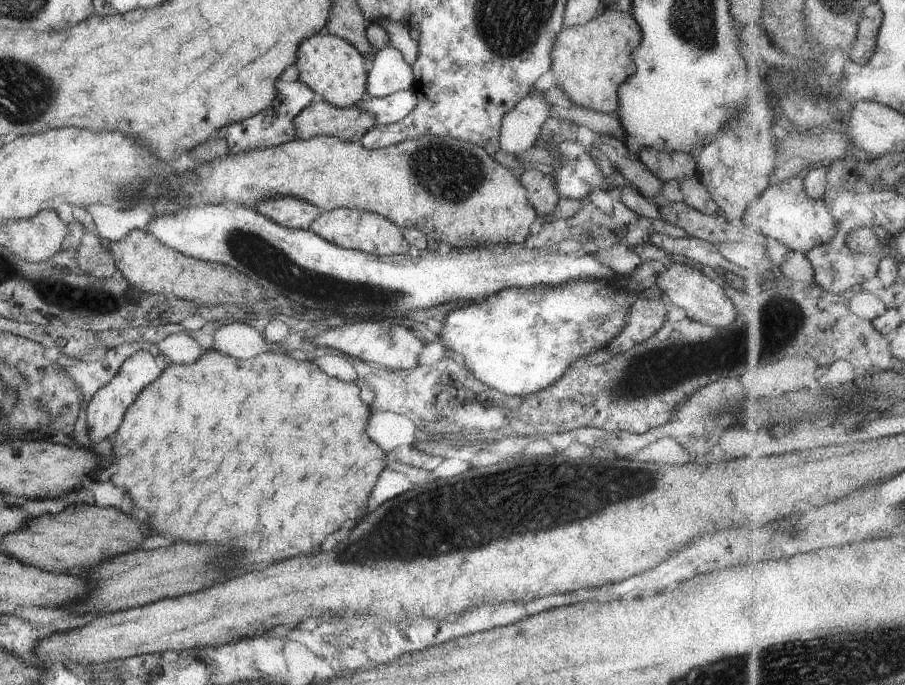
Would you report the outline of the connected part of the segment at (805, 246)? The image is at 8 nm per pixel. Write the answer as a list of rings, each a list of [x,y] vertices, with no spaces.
[[[795,177],[777,186],[771,186],[763,194],[759,208],[757,208],[757,202],[751,201],[751,204],[745,207],[739,225],[747,232],[748,238],[754,242],[774,238],[783,242],[785,246],[791,246],[793,250],[808,253],[816,246],[833,240],[837,234],[838,222],[824,199],[815,200],[807,196],[803,177]]]

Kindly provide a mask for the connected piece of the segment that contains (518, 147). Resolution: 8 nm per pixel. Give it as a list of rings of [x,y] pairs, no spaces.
[[[533,90],[515,103],[501,119],[499,146],[507,154],[520,155],[534,146],[542,124],[549,114],[549,105],[539,90]]]

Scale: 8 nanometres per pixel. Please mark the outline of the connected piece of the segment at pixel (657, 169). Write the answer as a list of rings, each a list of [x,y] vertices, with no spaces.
[[[645,147],[638,152],[638,159],[653,176],[661,182],[681,180],[693,177],[695,174],[695,159],[691,152],[674,150],[672,153],[656,151]]]

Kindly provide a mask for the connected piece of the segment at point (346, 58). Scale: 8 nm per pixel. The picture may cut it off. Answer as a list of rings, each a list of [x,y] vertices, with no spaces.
[[[317,33],[301,41],[294,65],[298,70],[299,82],[311,89],[318,99],[344,109],[353,106],[366,93],[363,61],[364,58],[350,42],[335,35],[320,36]]]

